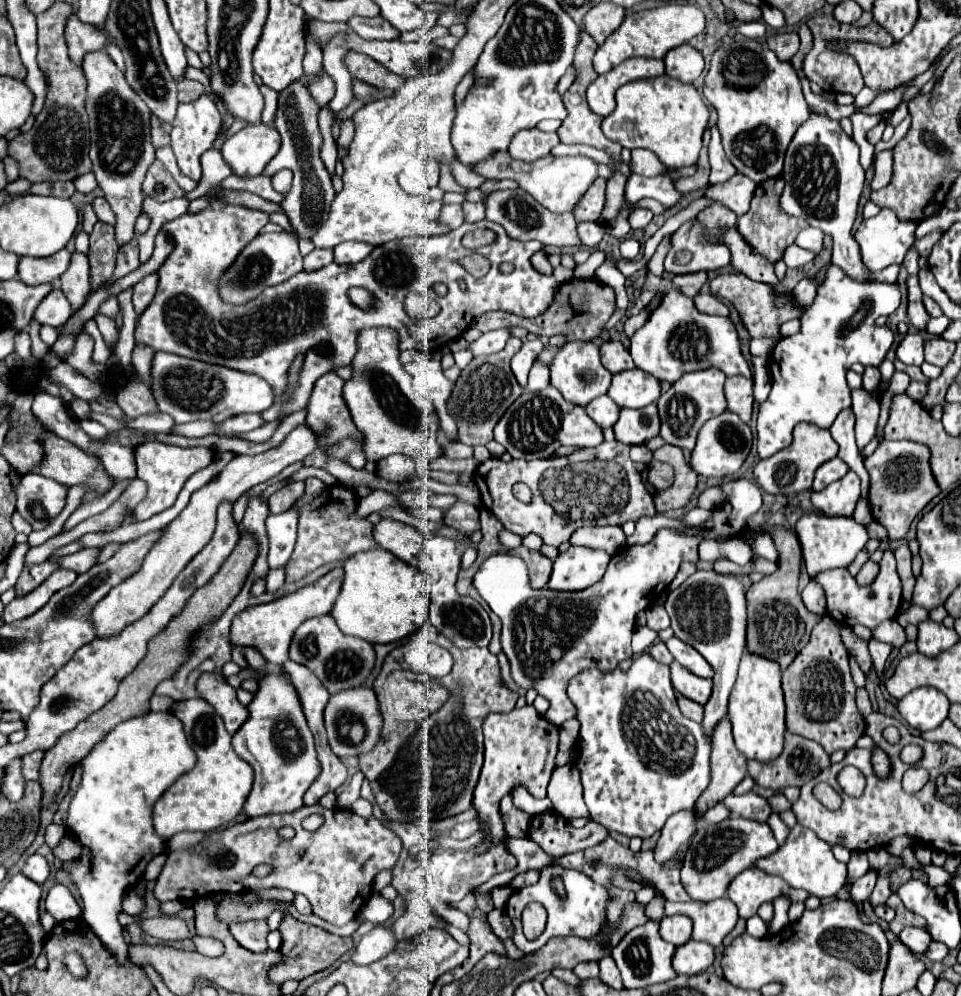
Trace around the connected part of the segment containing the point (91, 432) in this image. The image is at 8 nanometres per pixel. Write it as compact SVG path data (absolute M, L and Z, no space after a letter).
M81 419L79 425L81 425L83 431L85 431L89 437L93 437L93 439L103 439L103 437L107 437L107 429L105 429L103 425L91 421L91 419Z

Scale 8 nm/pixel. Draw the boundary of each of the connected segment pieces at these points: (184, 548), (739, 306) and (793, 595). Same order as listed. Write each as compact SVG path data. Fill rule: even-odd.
M301 425L287 435L287 441L283 441L283 445L279 445L275 449L269 449L259 455L233 457L225 465L225 469L219 473L219 477L215 481L207 483L205 487L201 487L199 491L195 491L191 495L189 505L181 511L181 515L163 529L163 537L151 549L151 553L145 557L141 571L135 573L133 577L129 577L127 581L123 581L121 585L113 587L109 591L109 595L105 595L93 607L91 623L95 627L95 637L109 639L109 637L119 635L127 625L141 619L165 595L165 591L171 587L171 583L179 575L179 571L191 561L191 557L195 557L211 541L213 531L215 531L217 505L223 499L229 499L233 503L247 489L259 485L263 481L269 481L271 477L279 475L287 465L291 465L295 461L303 461L303 457L307 457L307 453L311 453L311 449L315 449L315 435L311 435L311 429L305 429L305 425Z
M723 273L723 275L717 275L711 281L711 293L719 295L721 299L725 299L725 301L735 305L735 309L739 311L741 321L749 329L751 337L779 337L781 323L785 323L789 319L799 319L803 315L803 313L795 313L795 305L791 305L789 295L787 295L787 305L783 309L773 307L773 301L775 301L775 297L779 293L775 289L771 289L769 285L765 285L765 283L749 279L743 273Z
M775 527L773 541L779 551L779 569L773 575L763 577L759 583L753 583L747 591L747 651L773 659L781 669L787 669L793 663L793 657L807 645L811 629L821 621L821 617L807 611L797 589L801 549L795 533L785 527Z

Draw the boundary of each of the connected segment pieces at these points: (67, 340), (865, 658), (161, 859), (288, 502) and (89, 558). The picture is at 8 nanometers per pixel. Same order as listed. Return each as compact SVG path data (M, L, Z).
M61 335L61 337L57 339L57 343L55 343L51 349L53 349L61 359L65 359L65 355L71 351L73 341L75 341L75 337L71 337L71 335Z
M841 627L841 637L845 641L845 647L857 657L857 663L861 667L861 671L867 675L871 671L871 655L869 655L869 649L867 649L867 641L861 641L853 635L851 627Z
M162 853L161 855L157 855L157 857L154 857L147 864L145 873L143 874L144 879L147 880L148 882L152 880L156 880L166 860L167 860L167 855L165 853Z
M295 481L295 483L289 483L287 487L279 489L277 493L273 493L269 497L269 509L271 509L271 513L283 513L283 511L287 511L303 493L305 493L305 483L303 481Z
M84 548L79 553L75 553L75 555L59 557L59 559L51 557L51 561L59 561L61 567L65 567L65 569L75 571L77 575L81 575L81 573L87 573L96 564L99 552L99 548Z

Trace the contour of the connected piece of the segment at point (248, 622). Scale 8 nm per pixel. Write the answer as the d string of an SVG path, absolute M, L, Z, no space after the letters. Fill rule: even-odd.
M337 567L337 569L331 569L327 575L323 575L321 579L317 579L315 583L297 589L295 593L289 593L289 595L279 597L265 605L247 607L245 611L237 613L231 623L231 635L229 635L231 645L253 647L265 657L267 663L275 663L277 667L283 665L289 659L287 649L289 649L295 629L311 617L331 613L333 603L341 591L341 581L343 581L343 567Z

